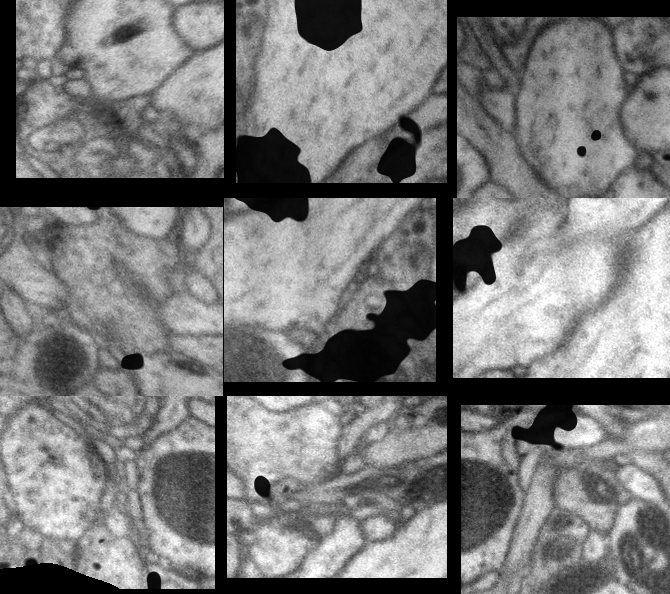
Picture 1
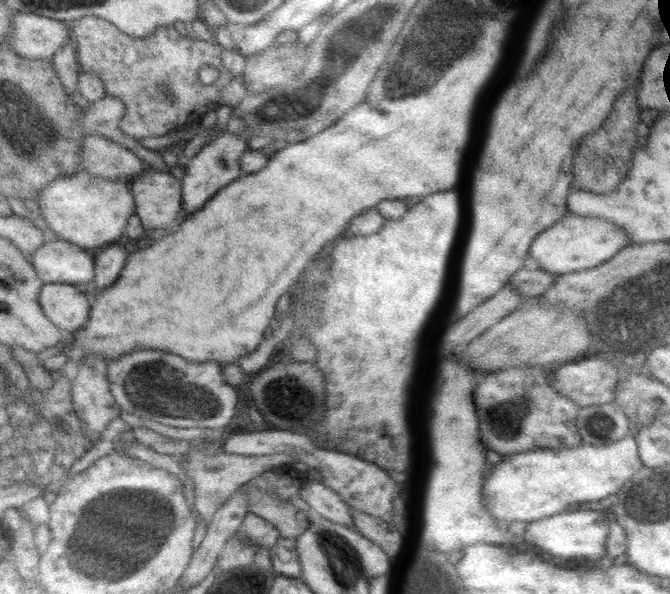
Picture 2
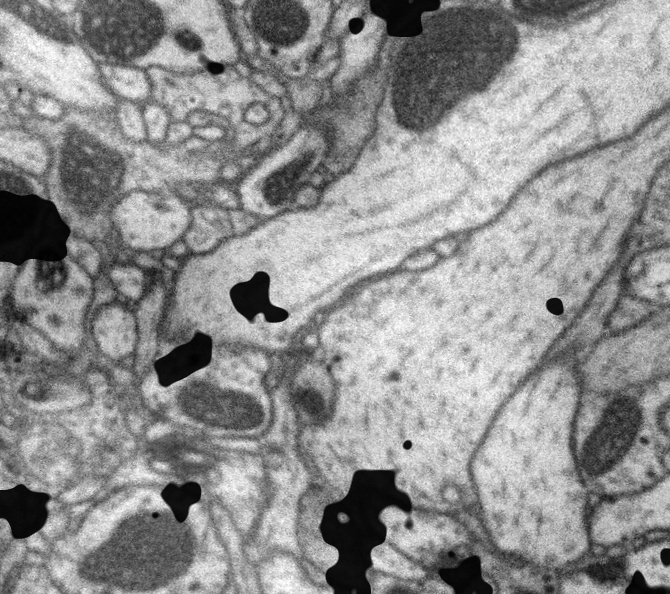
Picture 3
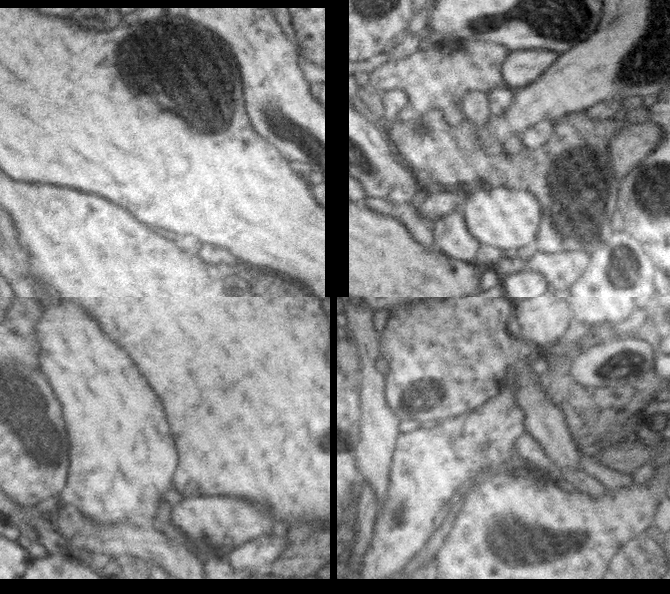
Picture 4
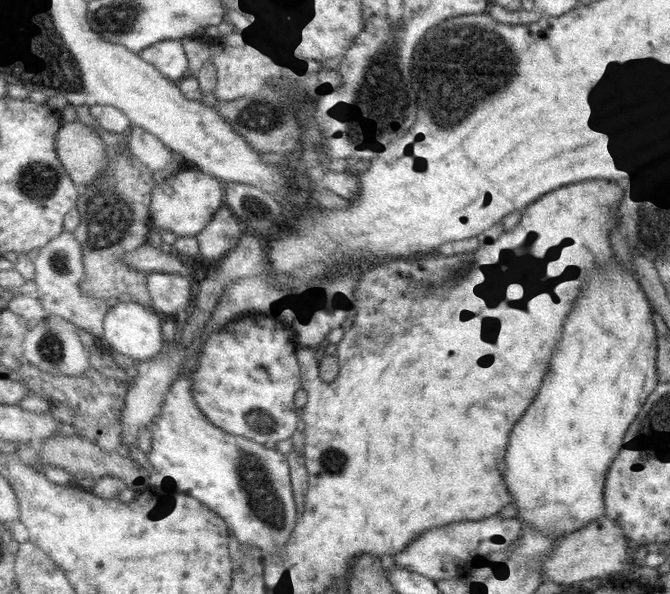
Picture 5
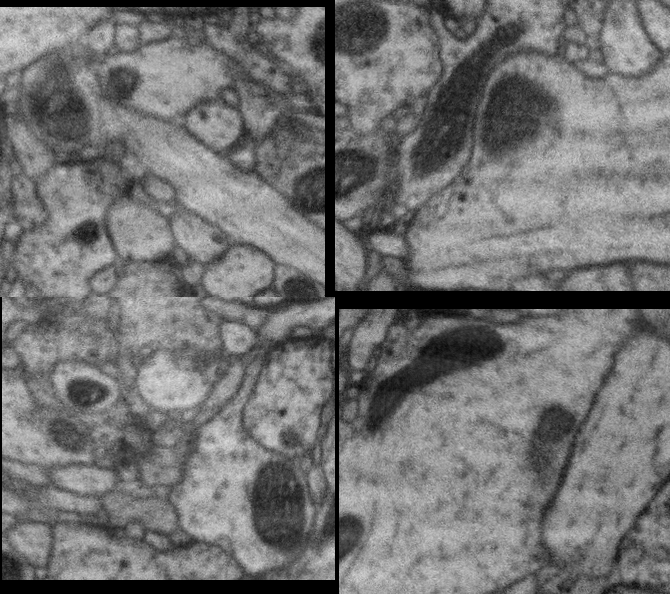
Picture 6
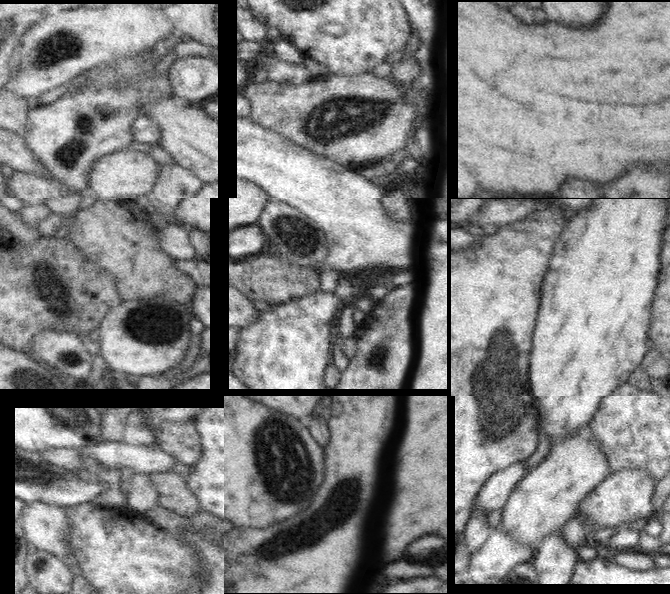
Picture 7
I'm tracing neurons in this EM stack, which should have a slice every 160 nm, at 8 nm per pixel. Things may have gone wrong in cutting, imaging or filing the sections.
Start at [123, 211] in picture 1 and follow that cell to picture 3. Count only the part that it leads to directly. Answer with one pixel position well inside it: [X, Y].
[126, 83]

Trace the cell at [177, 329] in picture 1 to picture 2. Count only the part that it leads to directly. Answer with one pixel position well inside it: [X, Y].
[105, 118]

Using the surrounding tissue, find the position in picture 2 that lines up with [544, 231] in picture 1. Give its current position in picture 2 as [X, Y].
[444, 59]

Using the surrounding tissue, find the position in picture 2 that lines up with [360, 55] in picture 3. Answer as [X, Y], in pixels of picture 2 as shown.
[342, 28]

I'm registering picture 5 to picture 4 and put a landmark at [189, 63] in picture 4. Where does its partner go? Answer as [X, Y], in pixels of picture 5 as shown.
[458, 64]

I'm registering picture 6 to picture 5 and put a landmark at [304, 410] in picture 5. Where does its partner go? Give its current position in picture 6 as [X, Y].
[326, 430]

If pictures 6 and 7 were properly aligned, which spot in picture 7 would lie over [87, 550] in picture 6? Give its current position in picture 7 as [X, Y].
[82, 525]

